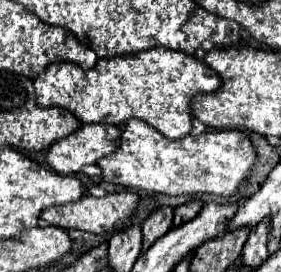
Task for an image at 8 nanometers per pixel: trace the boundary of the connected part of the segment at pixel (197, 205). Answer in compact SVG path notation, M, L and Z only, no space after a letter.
M191 200L191 202L187 202L187 204L177 206L177 208L175 208L175 218L173 218L173 224L175 224L175 226L179 226L181 222L187 222L187 220L195 218L195 216L199 214L201 206L203 206L203 202L201 202L201 200Z

